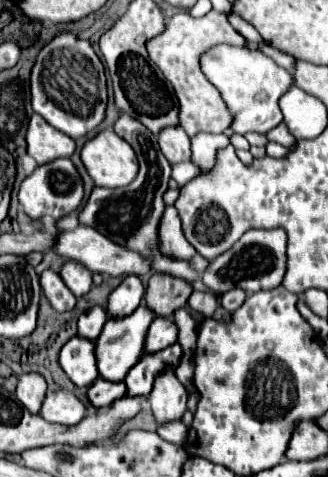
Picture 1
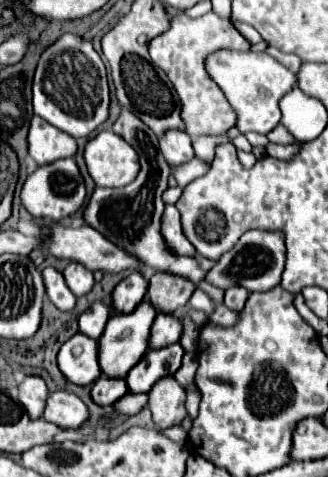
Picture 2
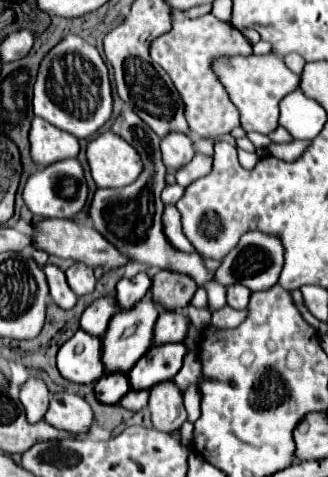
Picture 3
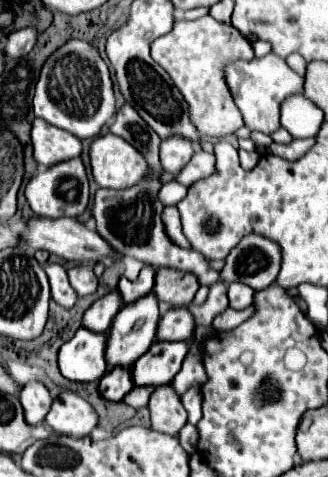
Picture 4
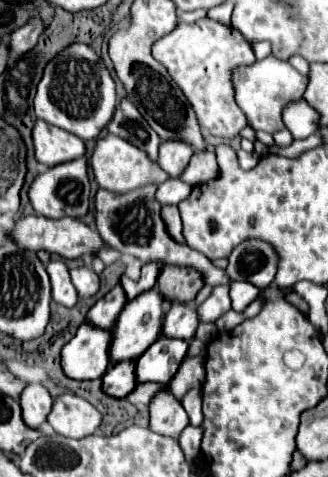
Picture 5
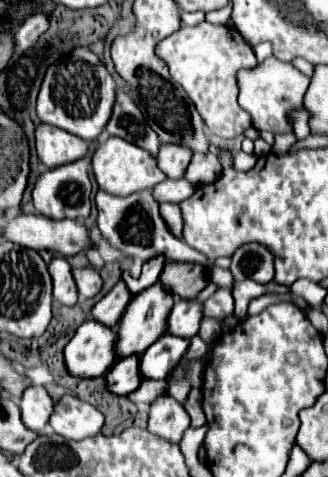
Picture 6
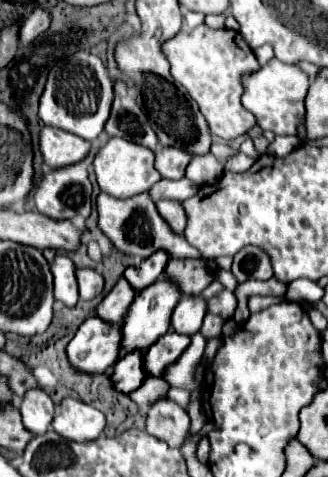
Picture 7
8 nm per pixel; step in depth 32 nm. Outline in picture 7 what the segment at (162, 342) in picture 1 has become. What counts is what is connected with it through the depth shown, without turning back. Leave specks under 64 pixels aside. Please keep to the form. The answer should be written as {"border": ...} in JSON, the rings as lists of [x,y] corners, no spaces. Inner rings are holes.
{"border":[[[182,296],[180,304],[176,306],[172,314],[172,330],[174,332],[186,332],[188,336],[196,334],[202,326],[202,320],[206,316],[208,304],[202,296]]]}

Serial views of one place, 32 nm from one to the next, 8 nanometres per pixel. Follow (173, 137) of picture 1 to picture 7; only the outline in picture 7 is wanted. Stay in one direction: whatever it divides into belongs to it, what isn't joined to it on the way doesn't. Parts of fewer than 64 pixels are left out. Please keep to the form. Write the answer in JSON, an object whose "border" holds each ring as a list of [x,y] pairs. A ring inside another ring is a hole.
{"border":[[[162,148],[156,152],[156,170],[162,178],[180,180],[190,162],[188,152],[180,152],[180,148]]]}

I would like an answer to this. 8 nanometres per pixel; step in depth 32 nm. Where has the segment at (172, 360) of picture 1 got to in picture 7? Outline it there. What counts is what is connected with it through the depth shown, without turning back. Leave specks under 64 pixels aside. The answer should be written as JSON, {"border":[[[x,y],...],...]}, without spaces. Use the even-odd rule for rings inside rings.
{"border":[[[174,330],[166,332],[144,354],[146,372],[150,372],[150,376],[160,376],[160,372],[164,372],[164,368],[172,364],[172,360],[176,360],[176,356],[180,356],[180,352],[188,348],[188,344],[190,338],[186,334],[178,334]]]}

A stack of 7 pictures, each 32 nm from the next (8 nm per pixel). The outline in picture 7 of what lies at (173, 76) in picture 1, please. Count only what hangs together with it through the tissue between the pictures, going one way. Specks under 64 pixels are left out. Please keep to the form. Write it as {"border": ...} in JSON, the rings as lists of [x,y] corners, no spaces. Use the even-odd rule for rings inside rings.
{"border":[[[202,24],[194,30],[184,30],[168,40],[168,44],[164,44],[164,54],[168,56],[168,62],[172,66],[172,76],[180,80],[180,84],[188,88],[192,98],[200,104],[200,110],[204,112],[212,134],[224,140],[232,140],[256,126],[256,116],[252,116],[252,112],[242,106],[240,96],[244,94],[244,72],[252,74],[260,68],[260,64],[252,48],[248,48],[246,40],[238,32],[226,28],[212,30]]]}

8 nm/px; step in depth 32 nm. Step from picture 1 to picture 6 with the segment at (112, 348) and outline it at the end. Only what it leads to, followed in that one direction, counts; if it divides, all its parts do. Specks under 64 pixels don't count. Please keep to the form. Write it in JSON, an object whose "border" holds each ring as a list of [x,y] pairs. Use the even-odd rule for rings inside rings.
{"border":[[[160,280],[156,284],[152,284],[150,288],[146,288],[144,292],[136,294],[132,298],[132,304],[128,304],[128,308],[126,308],[124,318],[118,324],[120,340],[116,344],[116,356],[124,358],[124,356],[132,356],[132,354],[144,354],[150,348],[150,344],[166,332],[168,314],[170,314],[174,302],[176,302],[176,296]]]}

